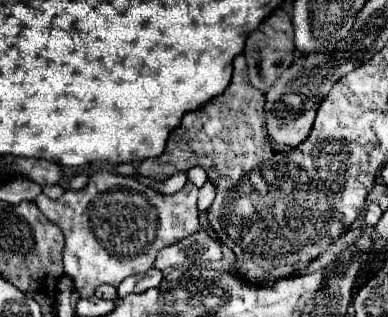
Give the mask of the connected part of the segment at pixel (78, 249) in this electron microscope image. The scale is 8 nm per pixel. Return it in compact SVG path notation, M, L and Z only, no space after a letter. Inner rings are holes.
M100 170L90 176L82 190L66 190L58 200L40 194L36 204L66 234L64 272L74 280L76 292L86 298L100 284L118 286L128 276L150 270L158 250L194 234L200 228L196 198L198 188L192 182L186 182L180 192L166 196L144 186L134 176ZM96 234L104 234L104 242Z

